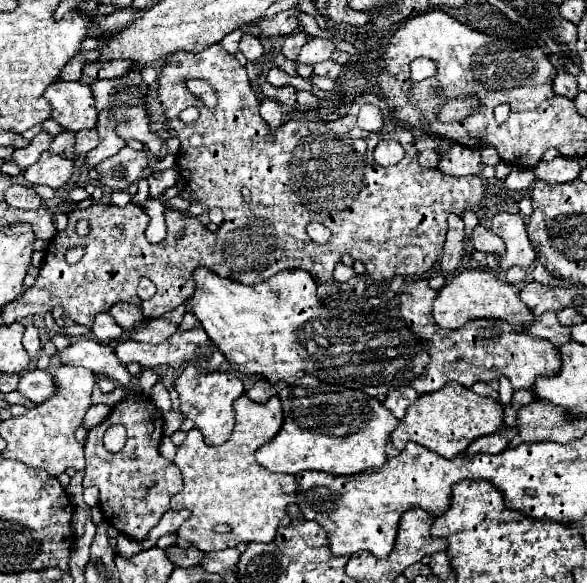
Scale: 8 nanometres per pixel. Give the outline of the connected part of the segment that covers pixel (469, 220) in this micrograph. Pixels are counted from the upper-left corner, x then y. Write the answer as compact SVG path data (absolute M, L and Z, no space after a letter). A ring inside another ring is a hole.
M466 208L464 214L462 214L462 218L464 218L464 224L466 224L466 252L472 252L474 248L472 248L472 244L470 244L470 232L472 232L472 228L478 224L478 216L476 216L474 210Z

